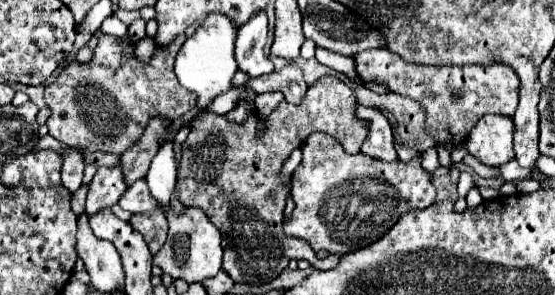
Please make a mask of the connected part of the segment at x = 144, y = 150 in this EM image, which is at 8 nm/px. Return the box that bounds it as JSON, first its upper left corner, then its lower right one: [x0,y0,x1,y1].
[122,119,170,187]

